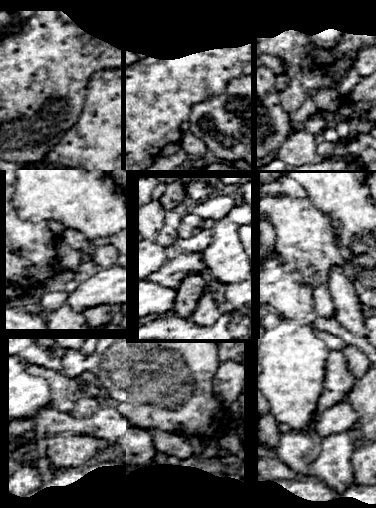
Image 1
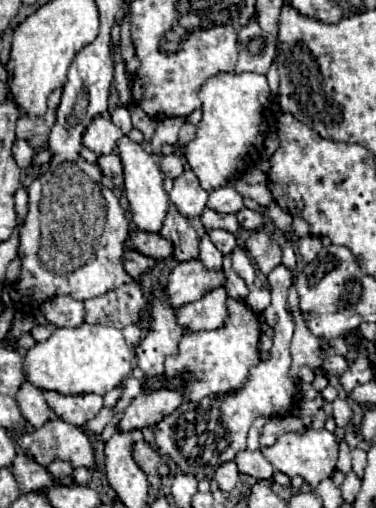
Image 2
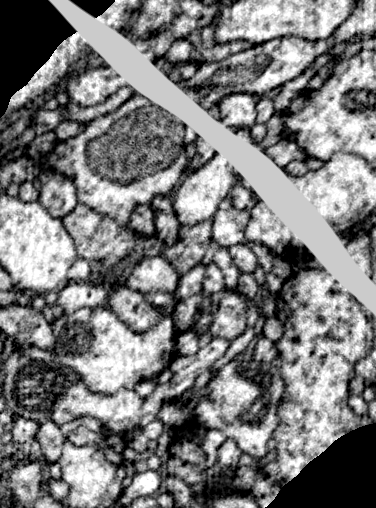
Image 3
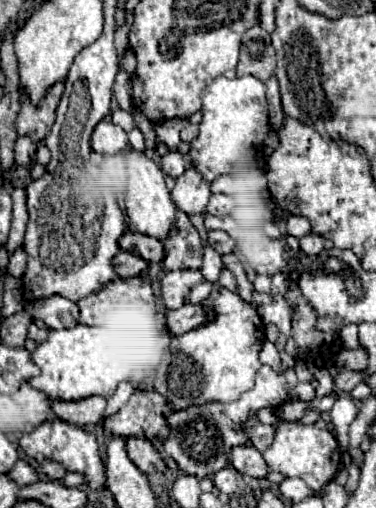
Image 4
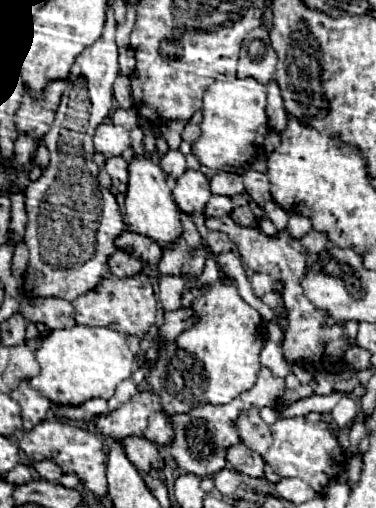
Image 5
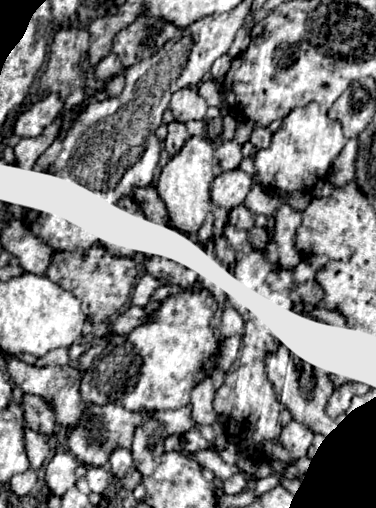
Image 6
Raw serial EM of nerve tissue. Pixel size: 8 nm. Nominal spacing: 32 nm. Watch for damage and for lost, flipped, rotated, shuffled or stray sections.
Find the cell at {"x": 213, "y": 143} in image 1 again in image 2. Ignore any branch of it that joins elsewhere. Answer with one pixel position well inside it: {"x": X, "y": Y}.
{"x": 333, "y": 295}

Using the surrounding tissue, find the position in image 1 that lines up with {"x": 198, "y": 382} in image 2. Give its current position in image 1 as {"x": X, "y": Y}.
{"x": 325, "y": 257}

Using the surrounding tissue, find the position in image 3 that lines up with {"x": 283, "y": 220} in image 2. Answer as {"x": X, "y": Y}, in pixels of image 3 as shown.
{"x": 268, "y": 313}

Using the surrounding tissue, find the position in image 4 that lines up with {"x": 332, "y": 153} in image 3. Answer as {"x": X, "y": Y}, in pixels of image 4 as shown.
{"x": 198, "y": 97}

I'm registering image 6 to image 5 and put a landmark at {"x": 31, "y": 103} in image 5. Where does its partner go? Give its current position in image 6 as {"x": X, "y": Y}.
{"x": 136, "y": 33}

